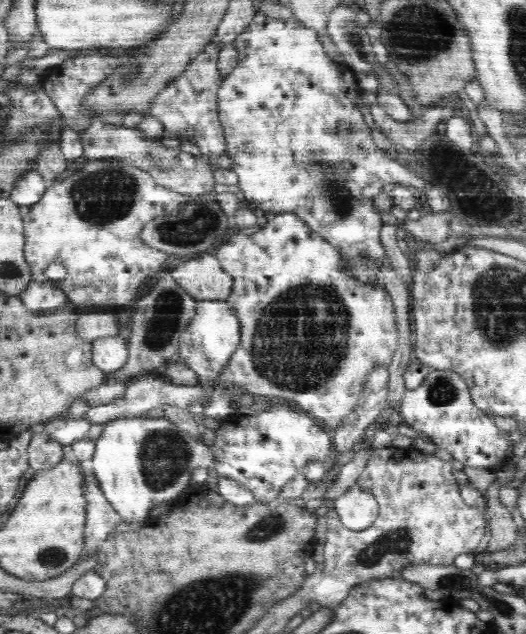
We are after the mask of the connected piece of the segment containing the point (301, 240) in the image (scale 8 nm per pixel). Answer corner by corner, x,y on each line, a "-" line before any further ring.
285,212
275,215
272,220
266,222
263,228
251,236
233,236
223,244
221,248
213,250
214,255
219,259
223,270
233,277
233,288
231,294
226,298
228,305
235,311
235,316
240,322
241,340
235,354
231,356
227,368
223,368
219,380
215,382
215,387
241,388
247,390
251,395
260,395
271,399
277,397
283,399
282,402
293,404
307,412
311,417
328,423
338,421
347,414
351,414
363,396
363,384
367,382
367,376
375,370
375,366
389,367
395,350
397,350
398,332
396,327
396,316
392,298
387,294
385,287
377,284
367,284
360,282
352,274
347,274
342,266
342,254
335,250
322,236
311,230
295,213

